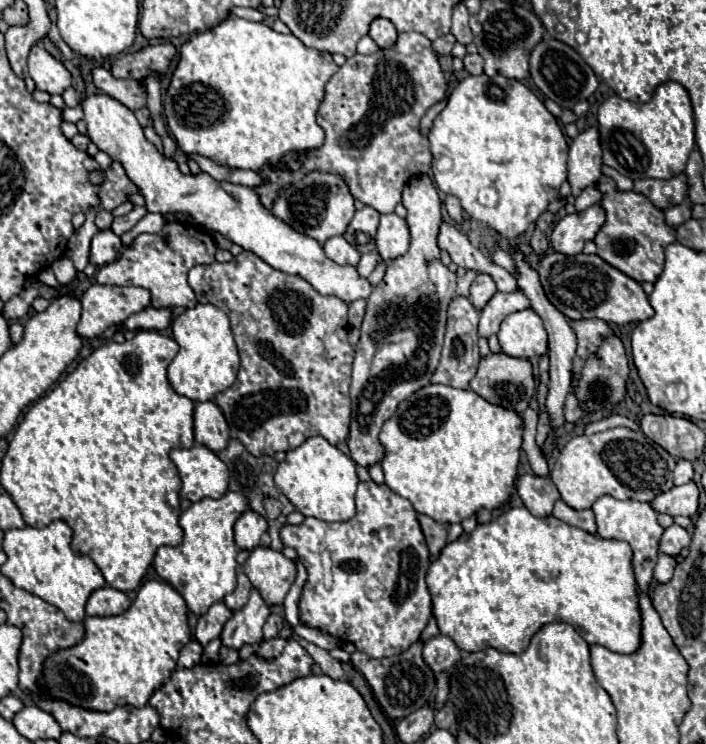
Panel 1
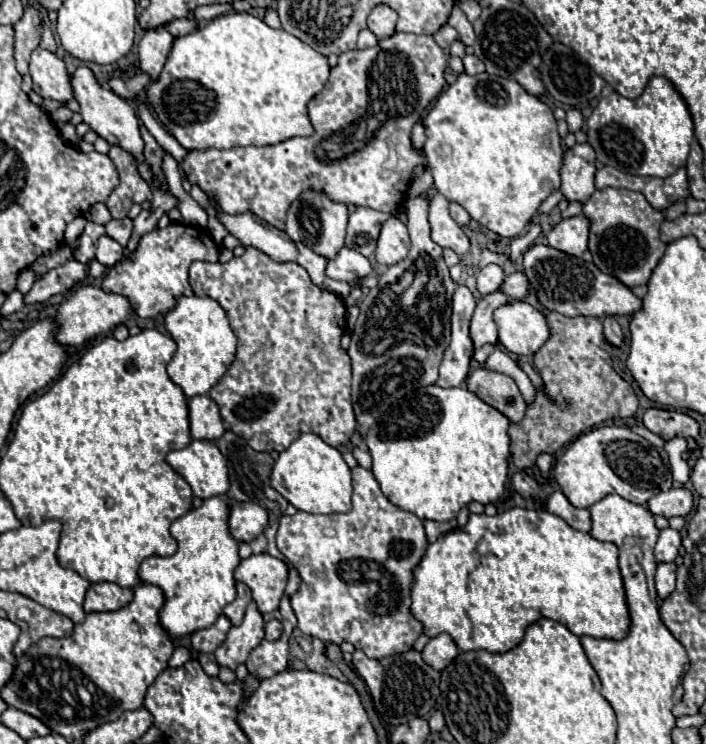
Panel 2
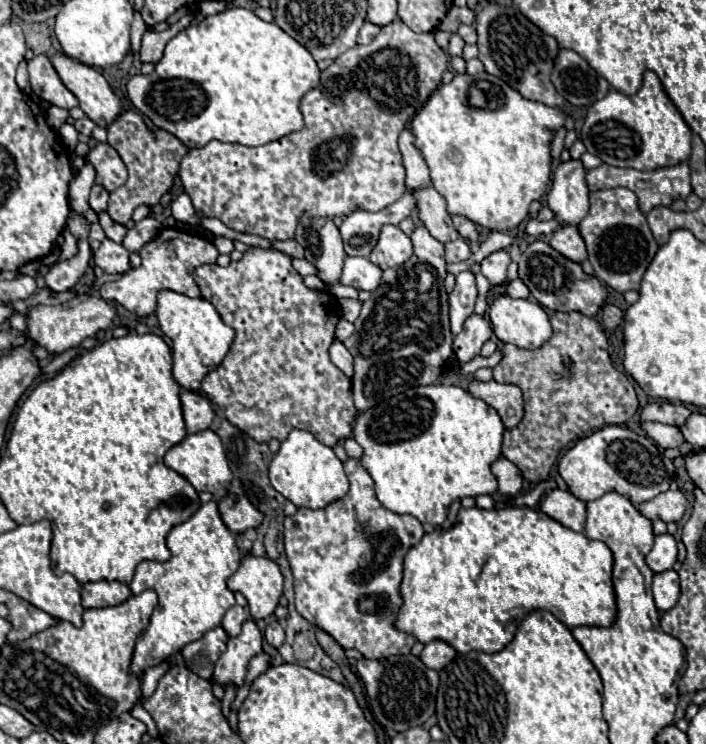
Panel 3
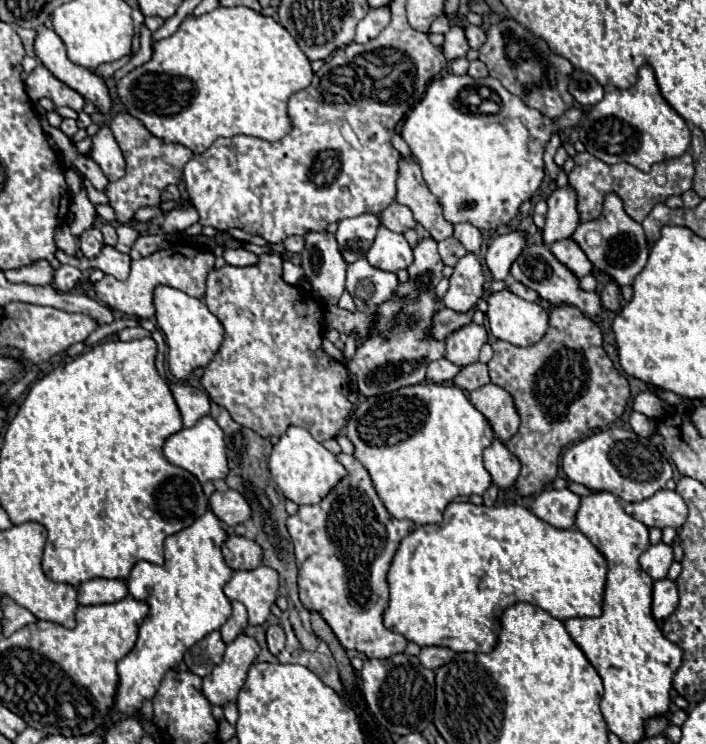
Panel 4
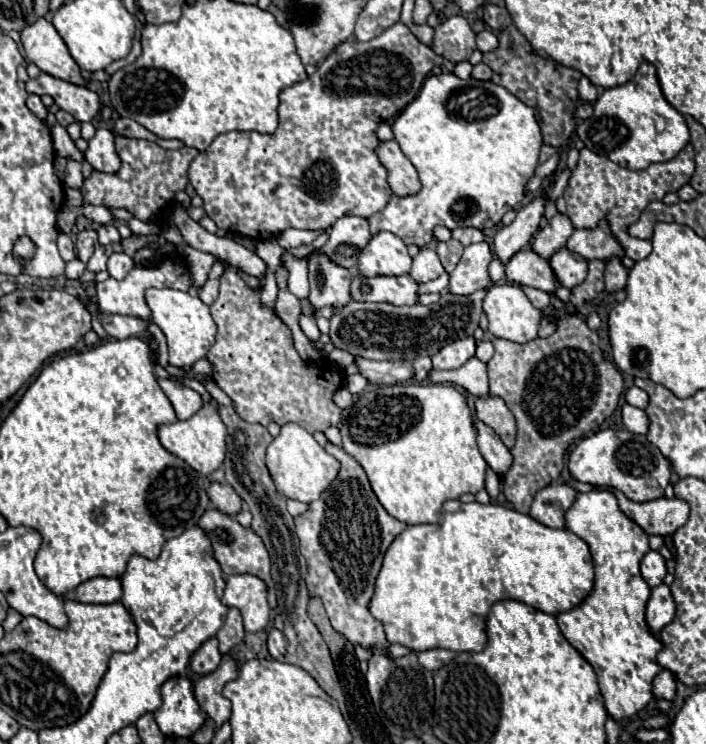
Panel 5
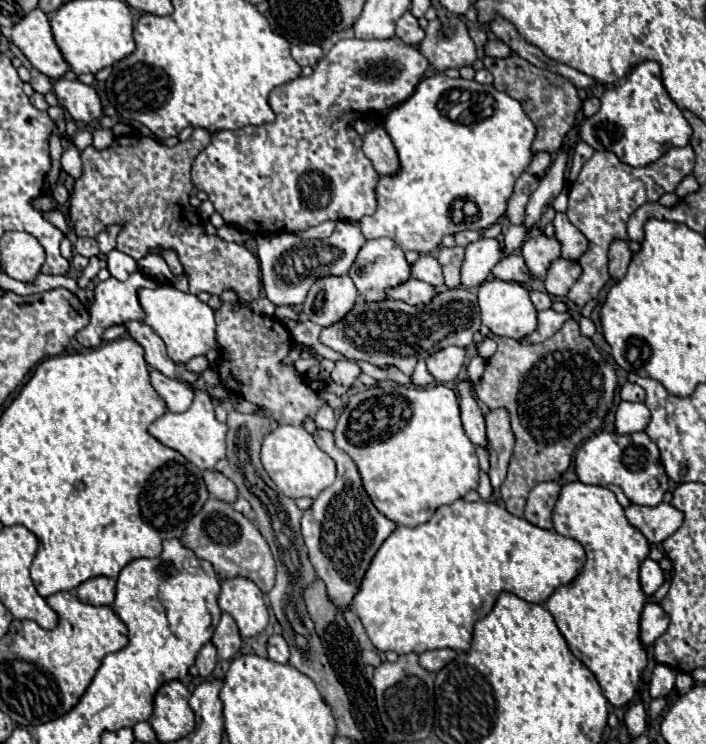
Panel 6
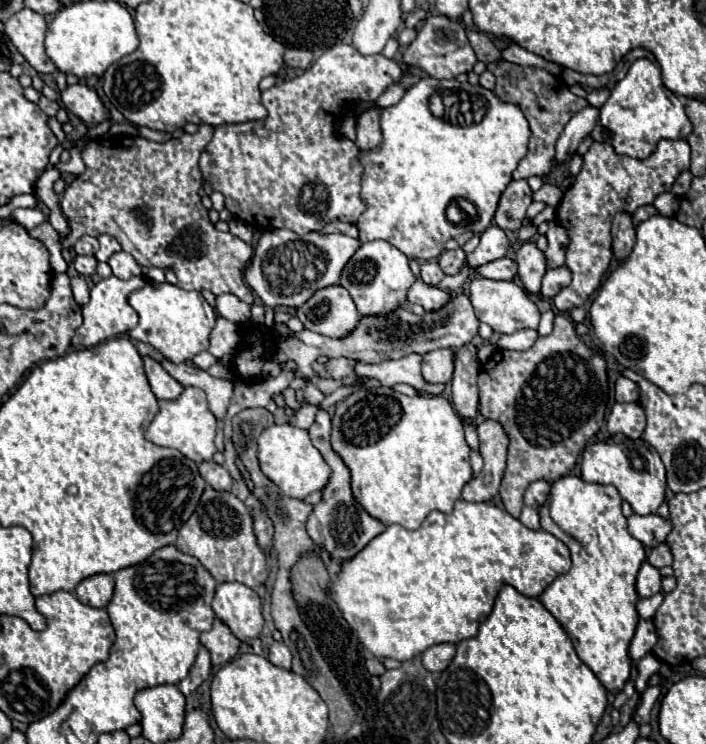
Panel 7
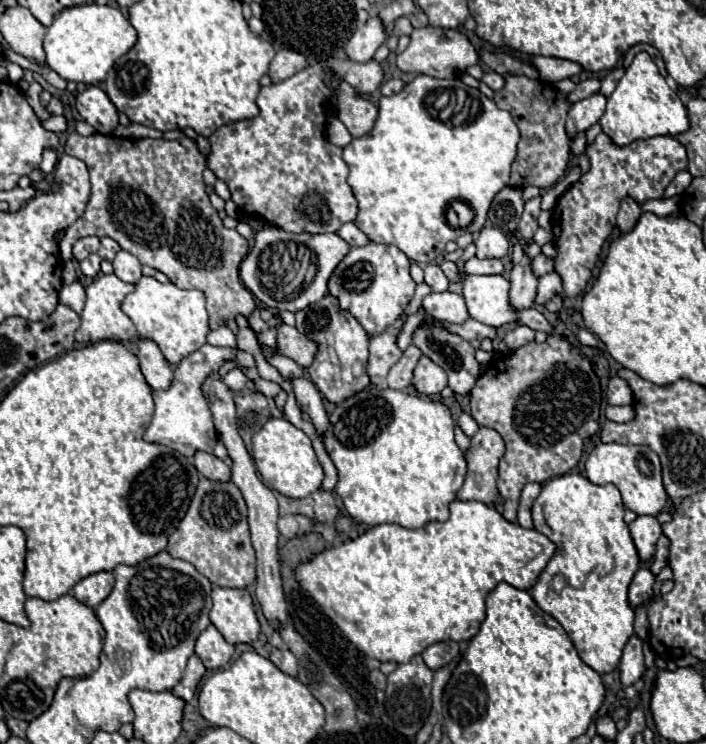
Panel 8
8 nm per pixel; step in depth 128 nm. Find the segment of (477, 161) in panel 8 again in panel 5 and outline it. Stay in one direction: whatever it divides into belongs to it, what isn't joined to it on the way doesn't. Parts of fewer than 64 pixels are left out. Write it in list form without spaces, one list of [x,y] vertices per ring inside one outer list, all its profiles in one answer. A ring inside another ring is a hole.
[[[438,74],[438,76],[428,76],[422,84],[420,94],[410,102],[394,120],[392,132],[396,142],[400,144],[402,152],[410,158],[414,168],[418,170],[422,190],[416,196],[408,198],[398,198],[392,196],[386,208],[374,216],[368,218],[372,234],[378,234],[382,230],[388,230],[396,236],[400,236],[406,244],[416,244],[416,246],[426,246],[432,242],[432,228],[442,224],[450,230],[460,228],[460,226],[474,226],[478,230],[492,228],[496,226],[502,216],[516,208],[524,194],[526,194],[526,184],[530,182],[532,174],[536,172],[538,166],[538,156],[540,156],[540,146],[542,146],[542,134],[540,126],[536,122],[534,110],[520,102],[512,92],[504,90],[504,86],[498,86],[494,82],[478,82],[478,80],[460,80],[454,74]],[[466,86],[480,86],[484,92],[488,92],[494,100],[488,98],[486,114],[474,120],[466,120],[462,116],[452,116],[446,110],[448,98],[456,88],[466,88]]]

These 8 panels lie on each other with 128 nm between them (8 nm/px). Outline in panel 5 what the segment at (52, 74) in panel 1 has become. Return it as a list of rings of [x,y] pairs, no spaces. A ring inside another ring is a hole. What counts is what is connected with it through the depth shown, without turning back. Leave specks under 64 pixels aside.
[[[42,72],[38,78],[30,78],[25,82],[25,87],[28,94],[50,95],[55,104],[74,116],[76,122],[90,122],[100,110],[98,96],[92,90],[86,86],[74,86],[46,72]]]

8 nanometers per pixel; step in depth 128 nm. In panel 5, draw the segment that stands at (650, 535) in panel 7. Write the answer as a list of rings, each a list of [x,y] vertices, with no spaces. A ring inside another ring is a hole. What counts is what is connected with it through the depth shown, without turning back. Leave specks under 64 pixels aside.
[[[596,488],[596,490],[610,490],[618,498],[620,510],[632,518],[646,534],[658,534],[662,538],[672,536],[680,526],[688,522],[690,506],[680,498],[666,498],[660,496],[650,502],[632,502],[620,490],[612,488]]]

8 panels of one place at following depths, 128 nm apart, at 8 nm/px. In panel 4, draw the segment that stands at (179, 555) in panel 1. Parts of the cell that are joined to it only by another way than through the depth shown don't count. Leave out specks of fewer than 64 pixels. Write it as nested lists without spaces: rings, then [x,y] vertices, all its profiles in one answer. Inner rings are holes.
[[[206,510],[192,526],[166,538],[166,562],[162,566],[144,560],[134,564],[128,578],[128,592],[136,600],[146,600],[150,612],[140,626],[136,646],[118,662],[120,684],[112,712],[120,710],[132,716],[140,710],[142,700],[154,696],[162,676],[182,660],[184,652],[206,634],[220,630],[228,620],[232,606],[222,588],[232,578],[234,570],[224,562],[222,544],[226,540],[228,534],[222,522],[212,510]]]

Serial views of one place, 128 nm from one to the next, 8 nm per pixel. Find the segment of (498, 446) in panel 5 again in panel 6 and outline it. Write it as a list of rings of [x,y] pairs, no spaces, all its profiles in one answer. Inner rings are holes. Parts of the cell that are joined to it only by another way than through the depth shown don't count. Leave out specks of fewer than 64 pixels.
[[[466,380],[466,382],[460,382],[458,386],[458,394],[460,394],[460,416],[462,416],[462,424],[464,424],[464,430],[468,434],[468,438],[486,448],[488,450],[488,440],[486,440],[486,422],[484,422],[484,416],[476,404],[476,400],[472,398],[472,384]]]

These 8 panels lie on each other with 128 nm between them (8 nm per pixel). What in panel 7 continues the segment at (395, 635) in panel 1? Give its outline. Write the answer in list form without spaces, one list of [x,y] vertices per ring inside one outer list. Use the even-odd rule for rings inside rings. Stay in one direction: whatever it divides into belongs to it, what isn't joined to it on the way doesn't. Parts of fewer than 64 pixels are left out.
[[[318,410],[316,414],[316,422],[310,426],[310,438],[312,444],[320,450],[320,454],[324,456],[324,460],[328,462],[328,466],[332,468],[332,478],[328,480],[326,488],[322,490],[322,500],[320,504],[314,506],[312,514],[308,516],[306,522],[306,530],[308,536],[312,538],[312,542],[320,548],[324,548],[338,564],[346,562],[348,558],[354,558],[360,550],[364,550],[364,546],[368,546],[368,542],[372,538],[376,538],[378,534],[384,532],[384,524],[376,518],[372,518],[362,506],[360,502],[356,502],[352,488],[350,488],[350,474],[348,474],[348,466],[344,466],[344,462],[340,462],[340,456],[332,450],[330,444],[330,434],[332,434],[332,426],[330,426],[330,416],[326,410]]]

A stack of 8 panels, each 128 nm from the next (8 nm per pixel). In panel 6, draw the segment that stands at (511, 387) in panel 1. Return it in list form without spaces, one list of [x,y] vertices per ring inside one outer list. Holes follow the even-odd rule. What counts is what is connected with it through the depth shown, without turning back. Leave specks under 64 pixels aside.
[[[496,408],[486,414],[486,434],[488,434],[488,452],[490,452],[488,476],[494,490],[498,490],[506,478],[508,462],[514,450],[514,434],[512,434],[508,410]]]

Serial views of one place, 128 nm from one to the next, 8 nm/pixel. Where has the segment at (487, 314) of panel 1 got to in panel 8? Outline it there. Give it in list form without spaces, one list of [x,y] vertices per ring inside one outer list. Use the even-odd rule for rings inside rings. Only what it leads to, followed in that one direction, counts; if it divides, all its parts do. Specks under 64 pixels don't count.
[[[422,356],[414,370],[414,384],[422,394],[438,394],[448,384],[448,376],[428,356]]]

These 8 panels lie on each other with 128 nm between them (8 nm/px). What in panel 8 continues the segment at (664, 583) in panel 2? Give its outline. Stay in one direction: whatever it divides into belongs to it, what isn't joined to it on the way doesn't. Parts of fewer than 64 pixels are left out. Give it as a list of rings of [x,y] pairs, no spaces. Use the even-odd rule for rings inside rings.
[[[632,636],[624,648],[620,660],[620,680],[624,686],[634,684],[644,674],[644,654],[642,654],[644,640],[640,636]]]

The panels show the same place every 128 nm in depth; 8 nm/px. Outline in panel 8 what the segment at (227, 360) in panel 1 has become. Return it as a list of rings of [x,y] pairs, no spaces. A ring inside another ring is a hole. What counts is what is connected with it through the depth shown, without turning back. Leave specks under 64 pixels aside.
[[[142,276],[134,292],[124,298],[122,310],[136,324],[138,336],[156,342],[164,358],[174,366],[178,366],[182,358],[204,346],[206,334],[210,332],[204,294],[200,290],[182,290],[174,284],[162,284],[156,278]]]

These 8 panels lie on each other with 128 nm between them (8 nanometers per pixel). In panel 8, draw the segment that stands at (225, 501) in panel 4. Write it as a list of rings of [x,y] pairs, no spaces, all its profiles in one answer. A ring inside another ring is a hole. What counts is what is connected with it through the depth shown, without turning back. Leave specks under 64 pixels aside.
[[[196,452],[194,464],[196,464],[198,472],[208,480],[214,480],[214,482],[228,482],[230,480],[230,468],[212,454]]]

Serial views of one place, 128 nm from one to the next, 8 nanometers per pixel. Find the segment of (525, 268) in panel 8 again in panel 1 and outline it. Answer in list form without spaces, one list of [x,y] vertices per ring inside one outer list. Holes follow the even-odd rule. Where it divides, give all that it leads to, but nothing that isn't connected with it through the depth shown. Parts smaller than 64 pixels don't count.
[[[596,126],[580,132],[570,144],[568,158],[568,180],[572,184],[572,194],[578,196],[586,186],[592,186],[602,176],[602,158],[600,158],[600,134],[596,134]]]

